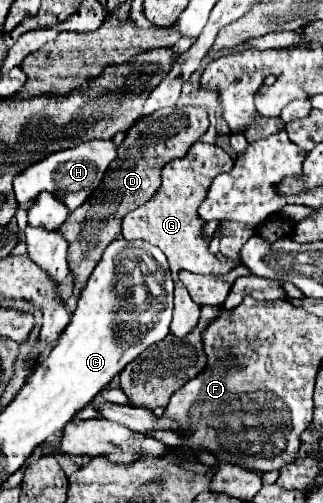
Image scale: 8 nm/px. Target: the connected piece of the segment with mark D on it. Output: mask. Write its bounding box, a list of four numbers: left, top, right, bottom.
[57,106,209,288]

